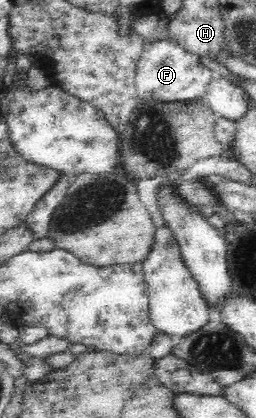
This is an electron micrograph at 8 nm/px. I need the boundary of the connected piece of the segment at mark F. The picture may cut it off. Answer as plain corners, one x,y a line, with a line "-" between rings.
168,39
144,40
135,65
135,86
142,102
152,98
162,101
184,101
205,98
212,77
210,67
202,57

